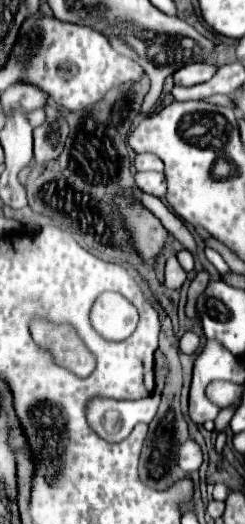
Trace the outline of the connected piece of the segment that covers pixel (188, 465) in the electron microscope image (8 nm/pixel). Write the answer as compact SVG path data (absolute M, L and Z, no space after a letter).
M192 439L184 441L184 445L178 451L178 467L184 473L192 473L200 467L200 463L202 463L202 451L200 451L198 443Z

